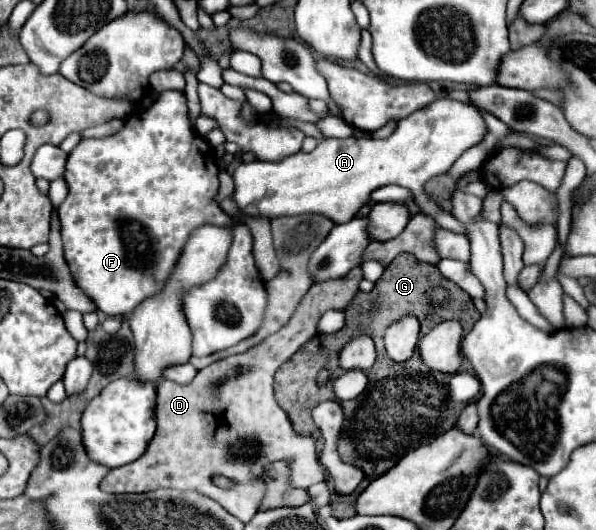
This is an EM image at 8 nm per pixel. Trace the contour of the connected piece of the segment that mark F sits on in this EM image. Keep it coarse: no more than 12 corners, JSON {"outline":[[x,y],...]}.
{"outline":[[181,91],[85,139],[57,209],[97,309],[163,289],[213,201]]}

